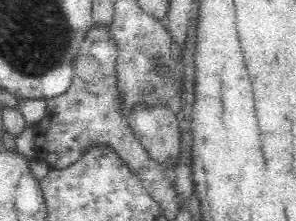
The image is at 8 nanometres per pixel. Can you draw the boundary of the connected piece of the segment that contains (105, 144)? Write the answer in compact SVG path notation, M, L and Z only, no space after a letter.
M93 24L73 66L73 84L61 96L45 100L43 118L48 121L40 123L40 137L34 137L36 155L50 167L62 169L86 157L86 153L92 149L111 149L139 178L145 190L150 191L148 183L156 181L156 175L162 173L162 168L150 160L142 142L127 125L127 121L118 115L118 108L115 107L118 96L114 93L117 83L116 55L108 28Z

